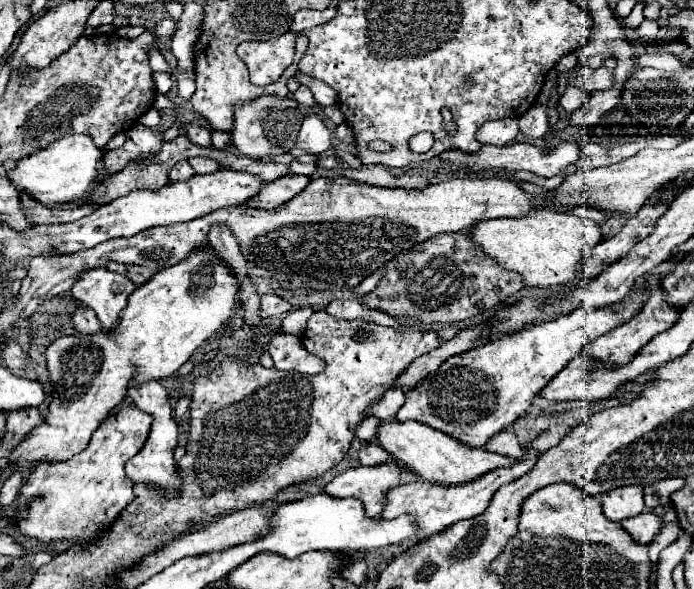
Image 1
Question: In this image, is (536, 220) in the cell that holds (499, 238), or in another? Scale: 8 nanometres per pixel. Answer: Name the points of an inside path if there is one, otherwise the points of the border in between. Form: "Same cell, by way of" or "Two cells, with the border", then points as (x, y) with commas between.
Same cell, by way of (507, 238), (521, 229)

